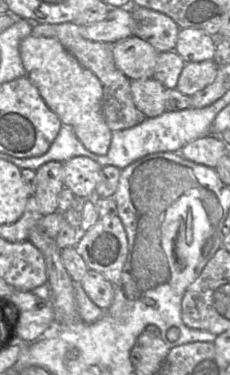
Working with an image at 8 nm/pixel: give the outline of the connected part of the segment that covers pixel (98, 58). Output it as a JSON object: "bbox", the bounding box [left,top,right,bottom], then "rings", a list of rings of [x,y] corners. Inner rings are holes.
{"bbox":[32,22,146,132],"rings":[[[74,22],[32,24],[32,35],[57,39],[81,66],[90,70],[99,79],[102,84],[102,114],[112,132],[132,128],[146,119],[146,116],[136,107],[132,99],[131,80],[116,67],[112,52],[113,44],[83,38],[79,32],[80,26]]]}

